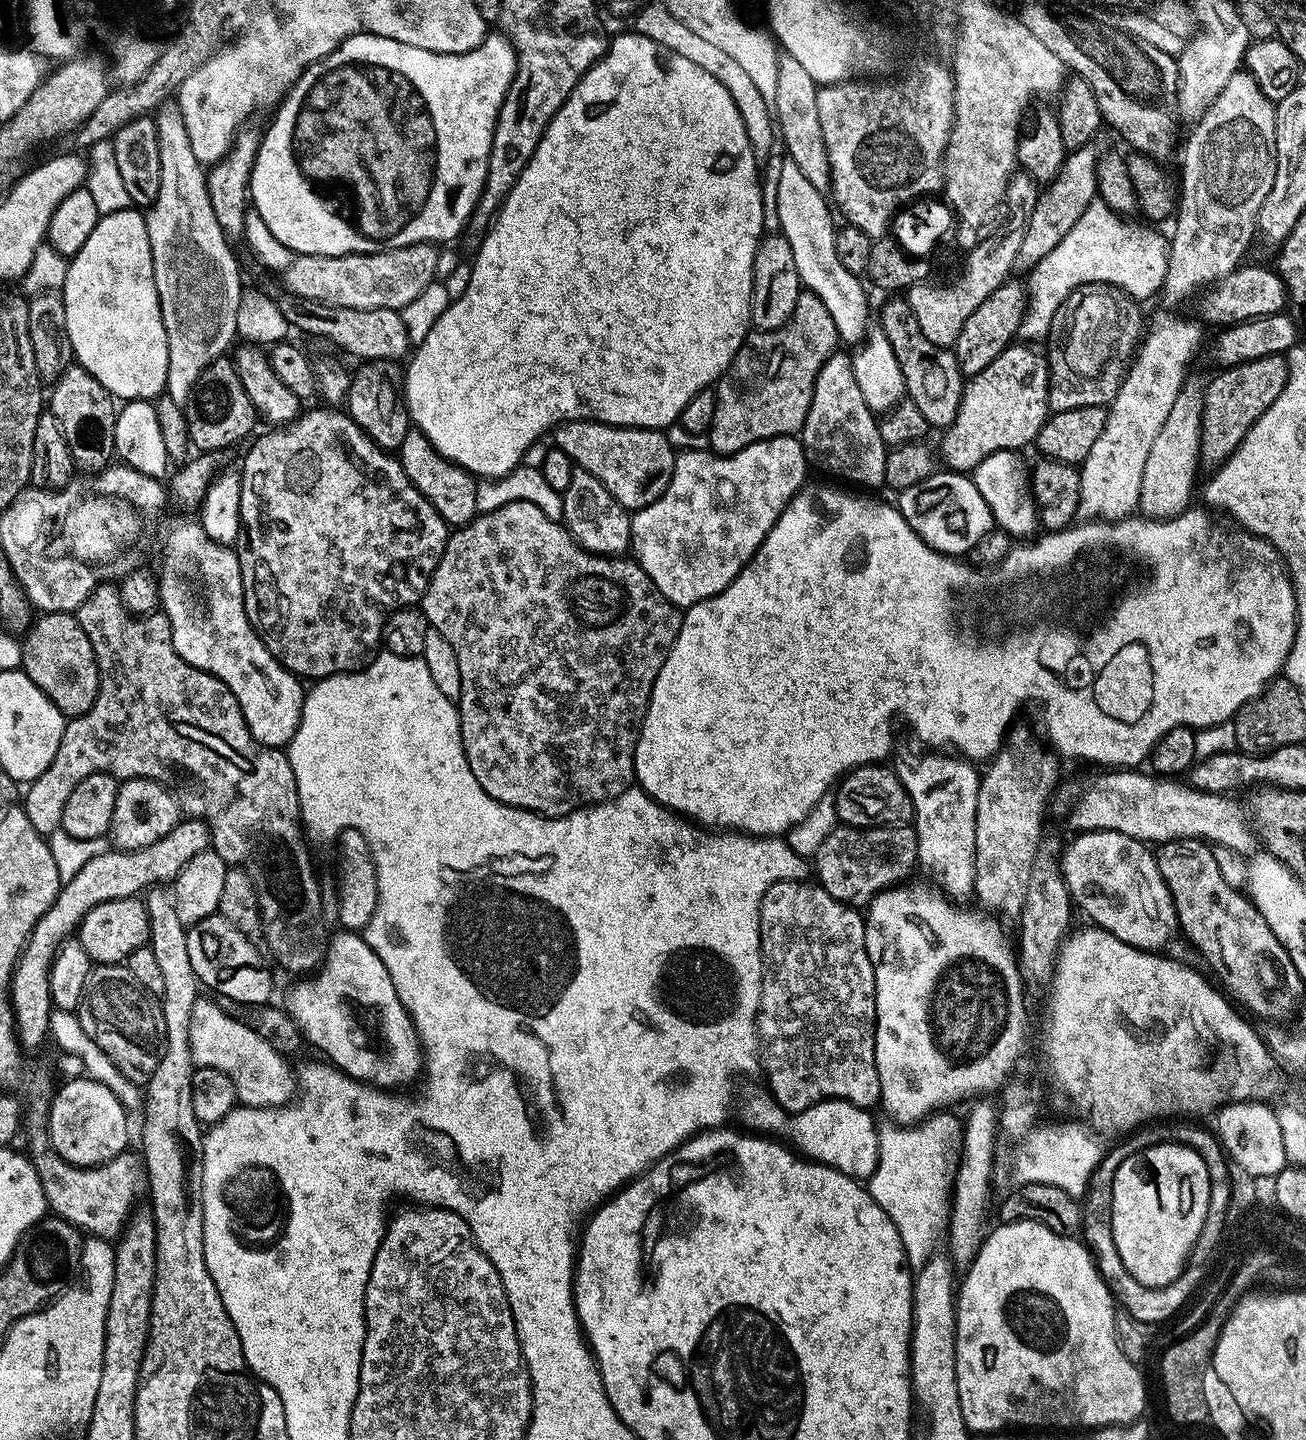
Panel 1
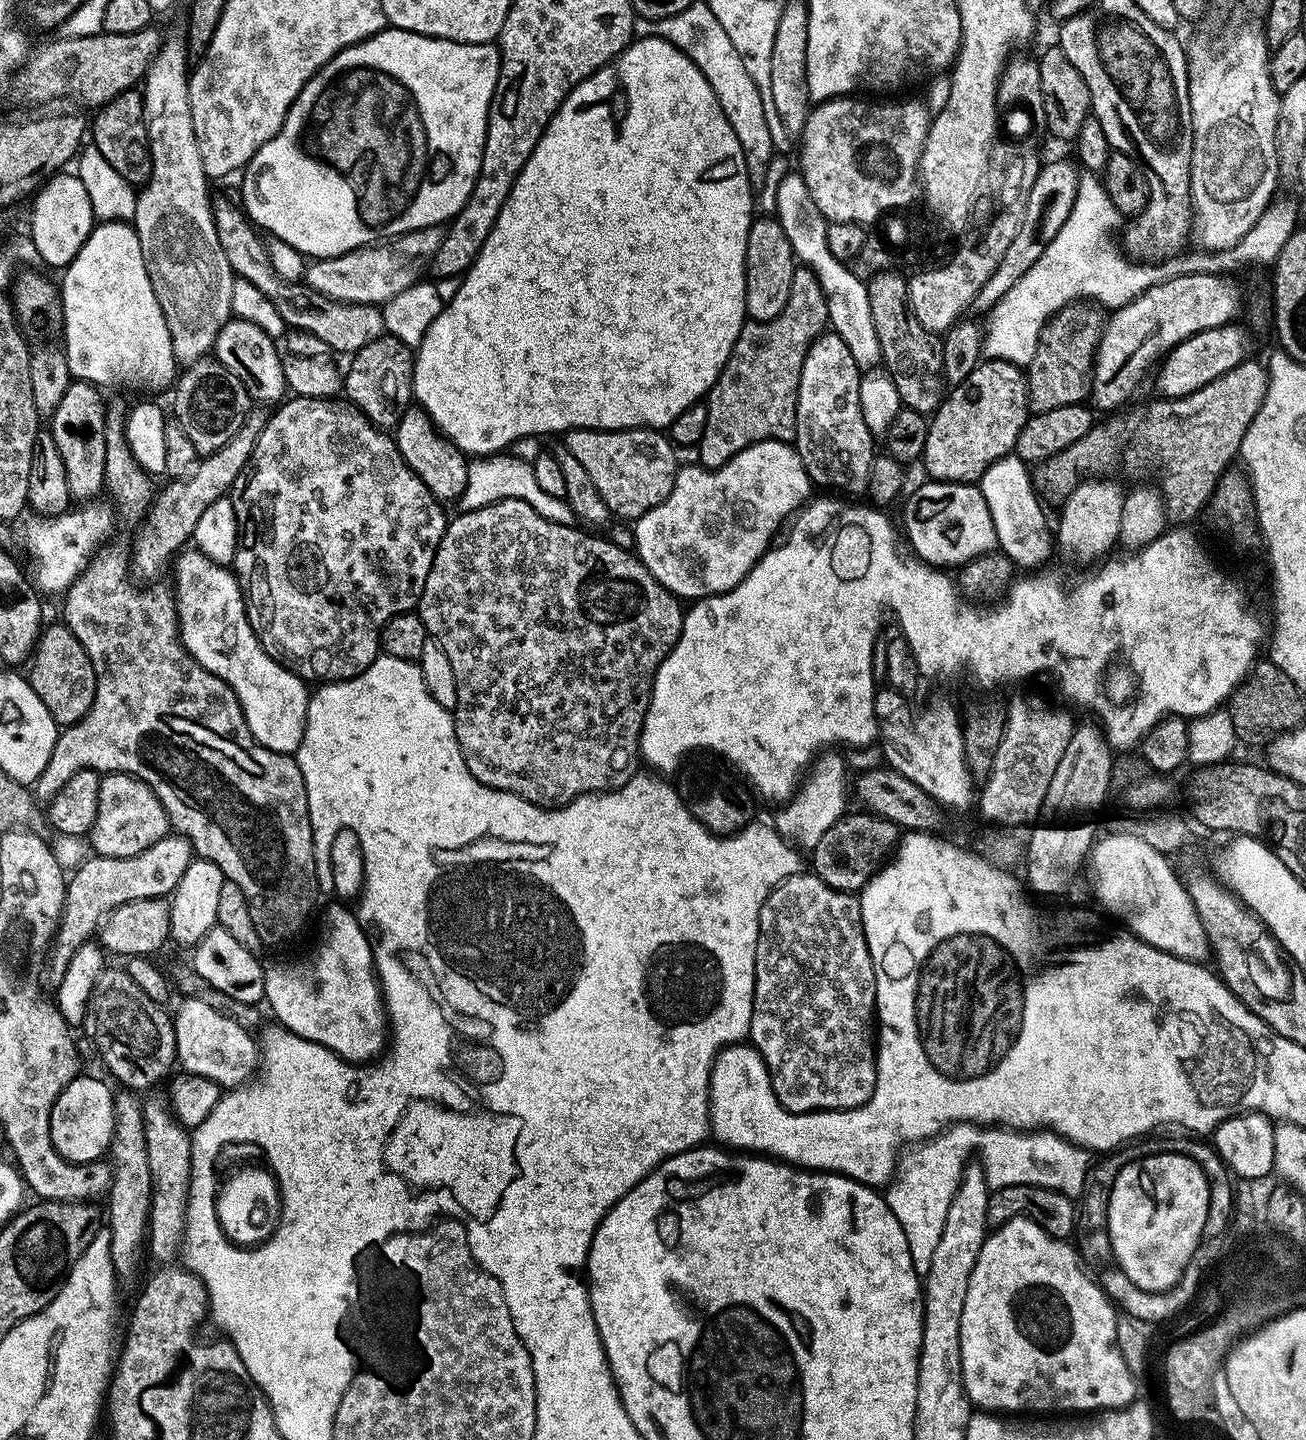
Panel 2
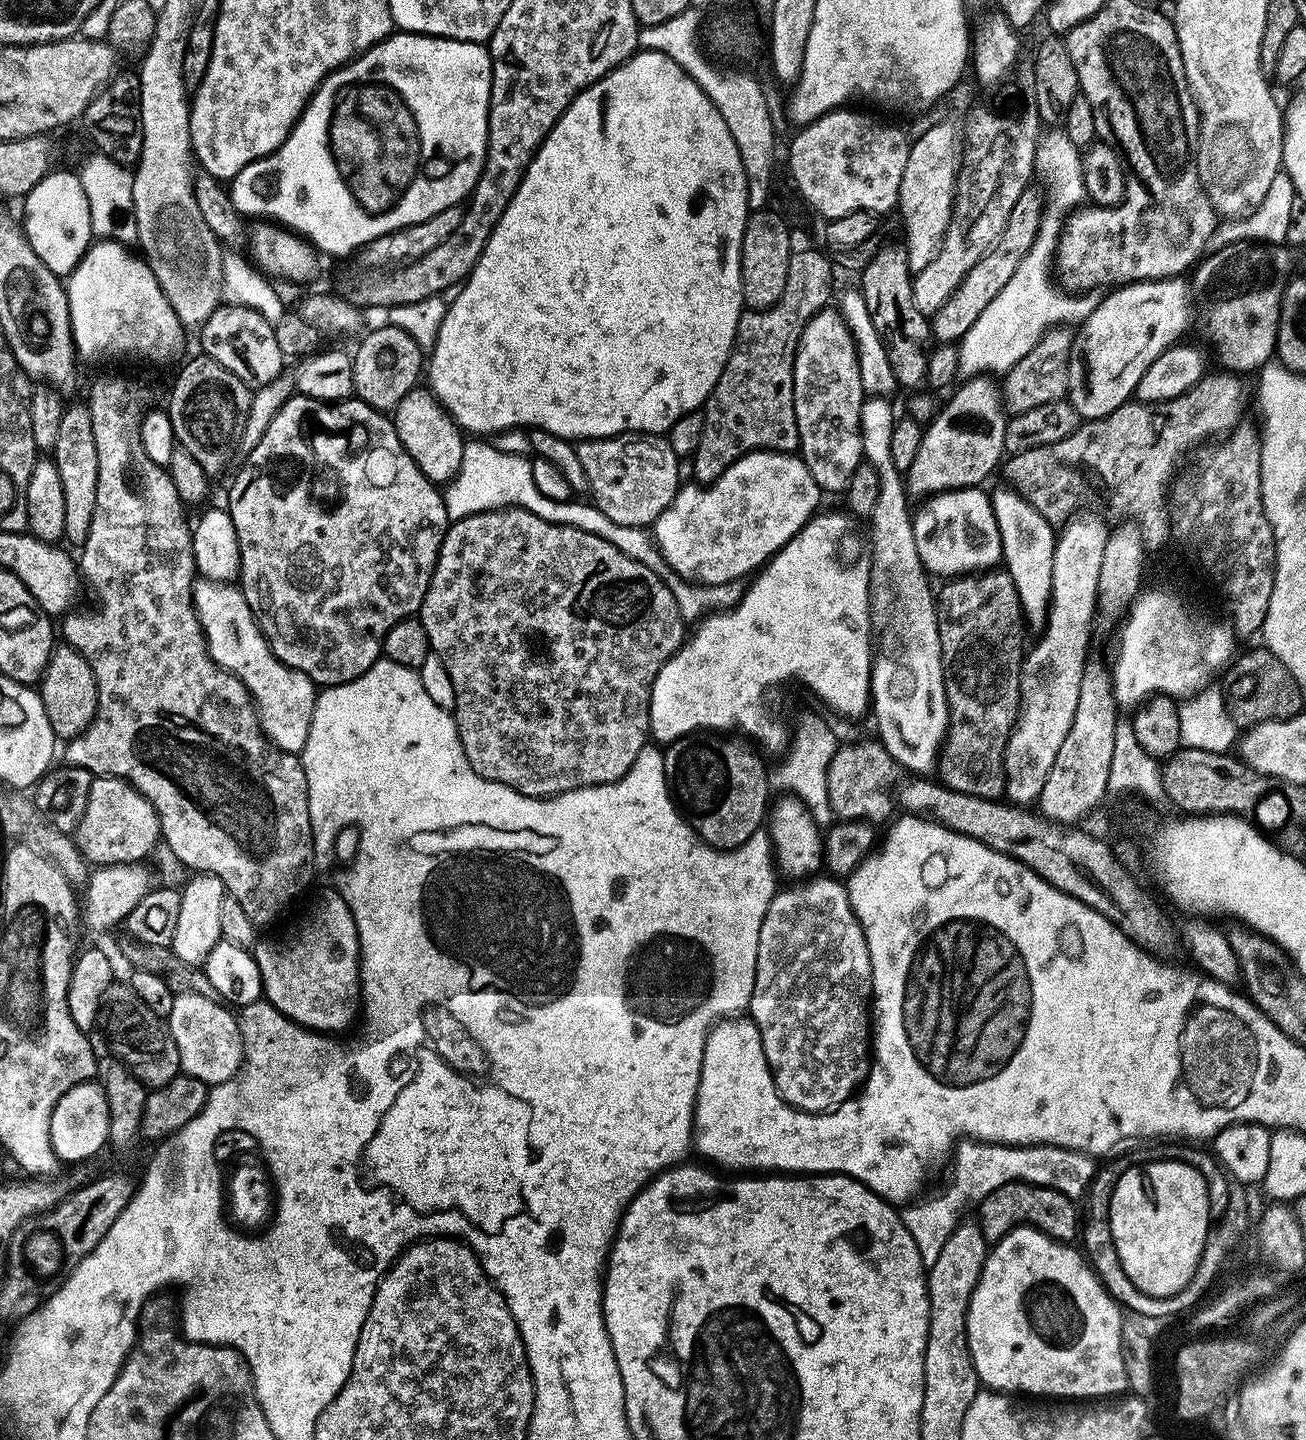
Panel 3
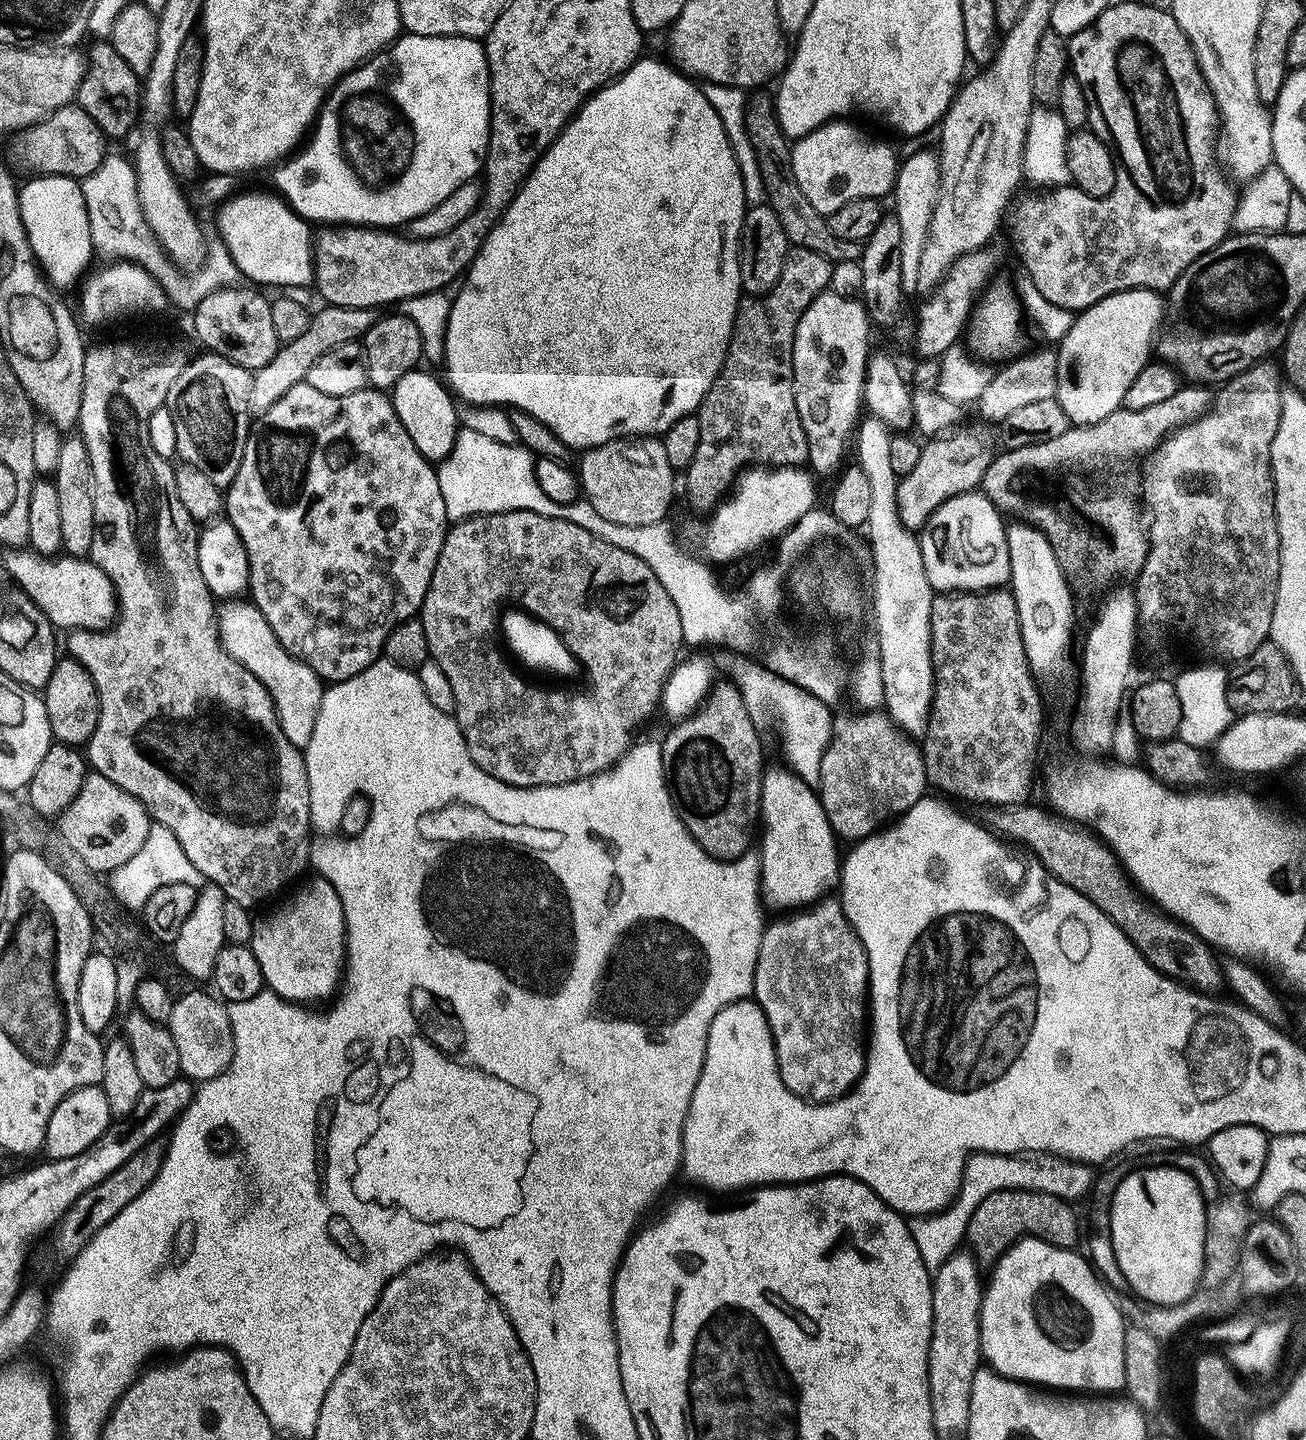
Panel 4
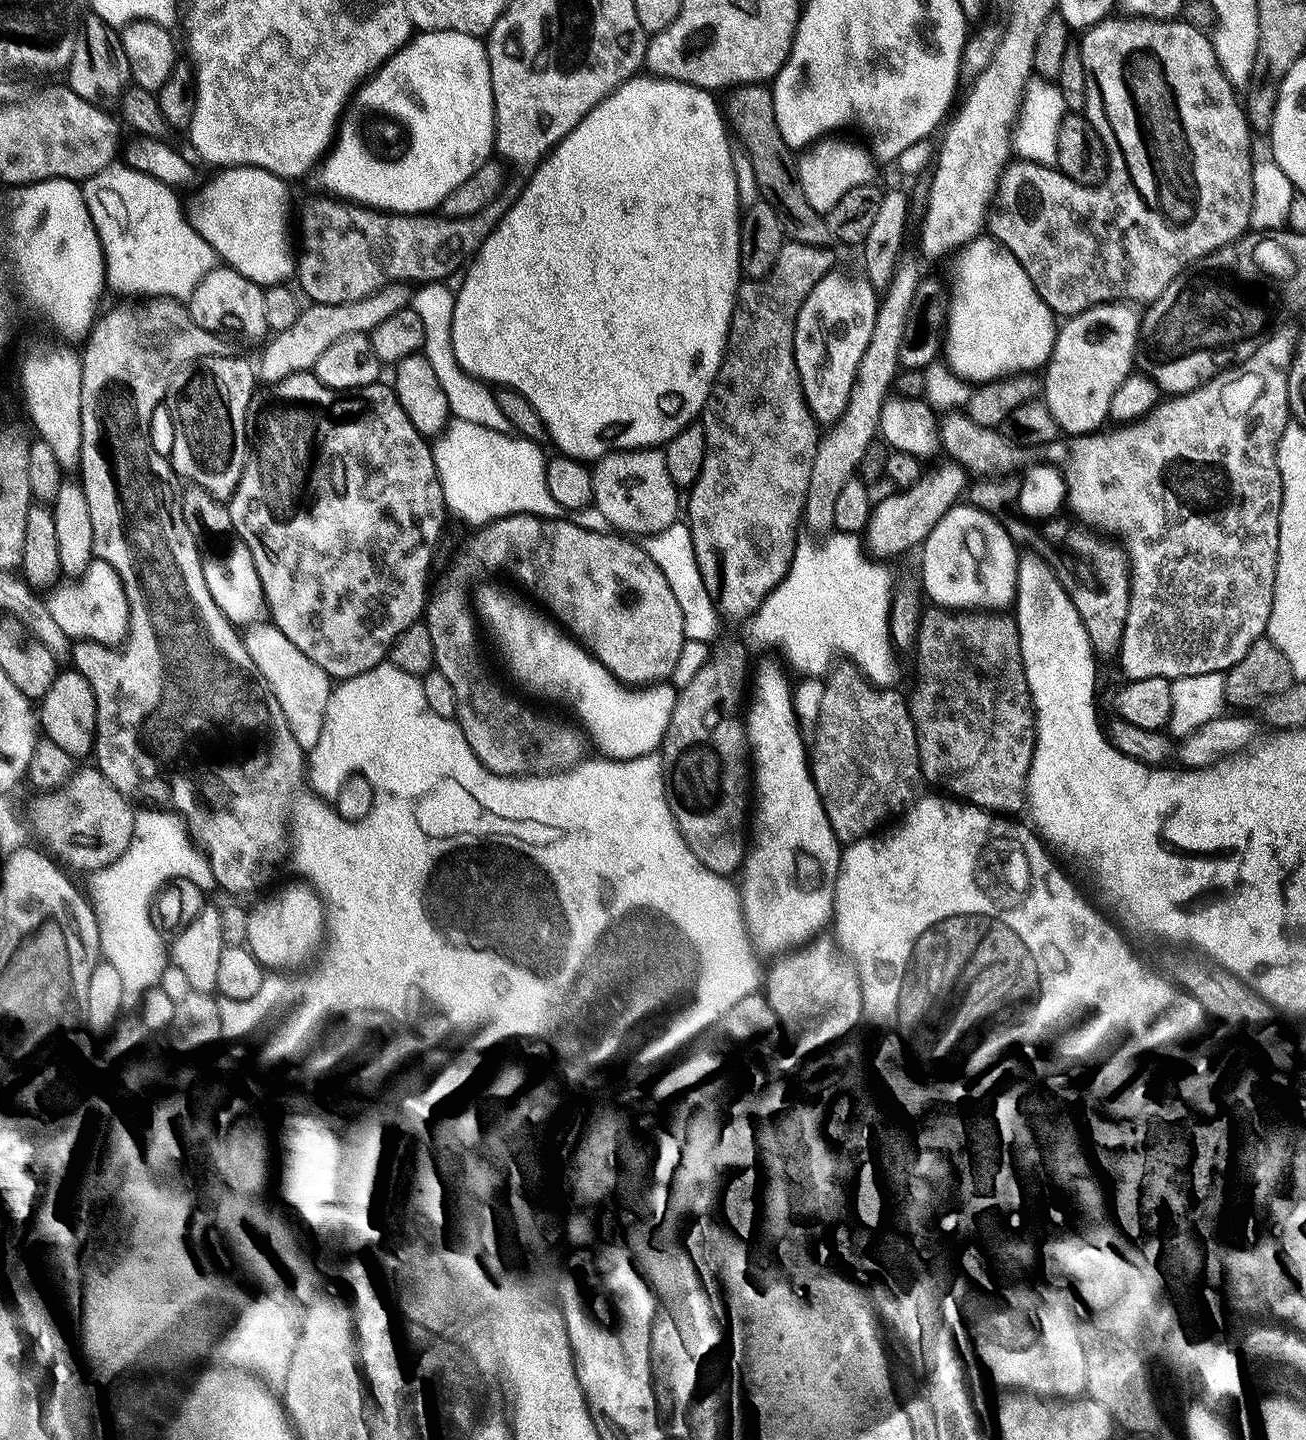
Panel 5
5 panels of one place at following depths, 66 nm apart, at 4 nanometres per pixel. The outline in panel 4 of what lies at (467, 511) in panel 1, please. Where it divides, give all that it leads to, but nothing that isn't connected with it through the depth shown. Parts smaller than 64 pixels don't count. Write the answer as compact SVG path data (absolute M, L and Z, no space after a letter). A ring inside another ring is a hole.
M417 366L404 374L390 389L390 395L394 414L398 414L398 422L406 426L406 434L410 434L414 446L418 446L418 454L430 461L439 462L445 460L450 450L454 450L456 436L462 427L460 413L447 383L439 375L436 377L434 373L423 372L422 369Z

